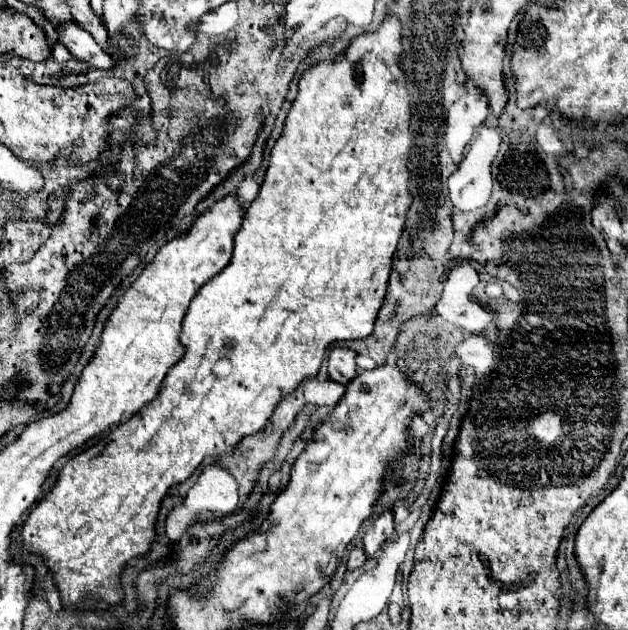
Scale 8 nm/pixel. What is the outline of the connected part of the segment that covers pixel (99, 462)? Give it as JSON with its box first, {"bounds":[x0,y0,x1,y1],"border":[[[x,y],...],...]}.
{"bounds":[22,17,412,611],"border":[[[386,17],[384,25],[378,31],[364,33],[356,37],[350,47],[344,53],[344,61],[322,61],[316,63],[312,69],[308,69],[300,79],[300,91],[298,97],[286,117],[286,127],[282,137],[276,141],[272,155],[270,155],[270,167],[266,171],[266,179],[260,187],[258,197],[250,205],[250,209],[244,215],[244,223],[240,231],[234,237],[234,255],[228,267],[216,275],[208,285],[196,293],[192,299],[188,313],[184,317],[184,327],[180,333],[180,343],[184,345],[186,353],[182,361],[168,371],[166,381],[166,399],[154,399],[144,409],[136,411],[140,415],[130,415],[126,421],[122,421],[108,437],[104,437],[98,445],[86,449],[84,453],[72,457],[66,467],[60,471],[54,489],[32,509],[30,517],[26,519],[26,525],[22,529],[22,551],[40,555],[46,563],[46,567],[54,575],[54,585],[60,593],[60,599],[68,611],[76,611],[80,601],[86,597],[100,599],[112,607],[122,605],[124,591],[120,585],[120,575],[130,559],[144,557],[150,553],[152,543],[156,541],[156,521],[162,499],[168,495],[168,491],[174,485],[184,483],[196,467],[210,455],[224,455],[232,453],[240,439],[246,435],[258,433],[268,419],[272,417],[276,405],[288,395],[294,393],[296,387],[304,379],[312,379],[318,375],[318,369],[322,365],[326,349],[336,341],[348,341],[348,339],[366,339],[372,329],[376,315],[384,303],[388,275],[392,271],[392,257],[398,245],[398,239],[402,235],[402,227],[406,221],[406,211],[412,205],[412,197],[408,193],[408,169],[406,159],[412,145],[412,131],[410,131],[410,109],[408,109],[408,95],[404,93],[404,75],[400,73],[400,65],[396,65],[396,57],[400,57],[400,21],[396,17]]]}

